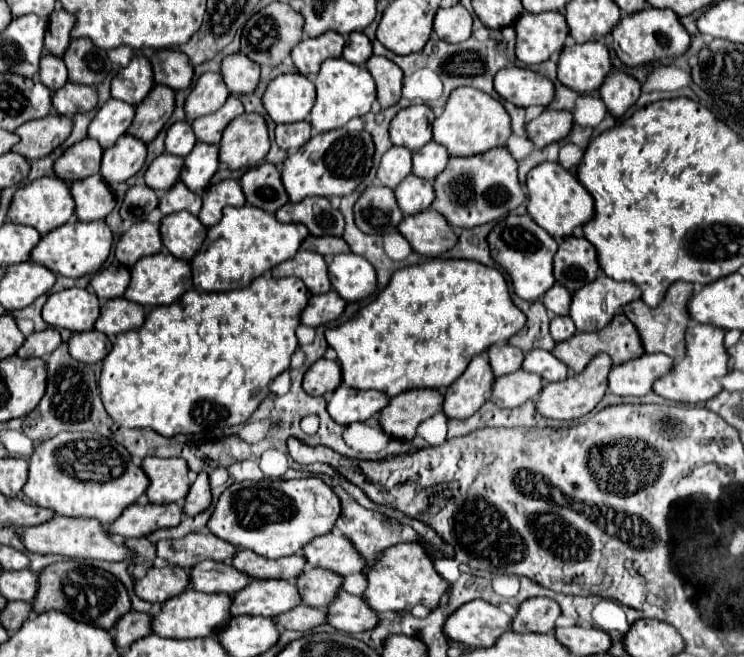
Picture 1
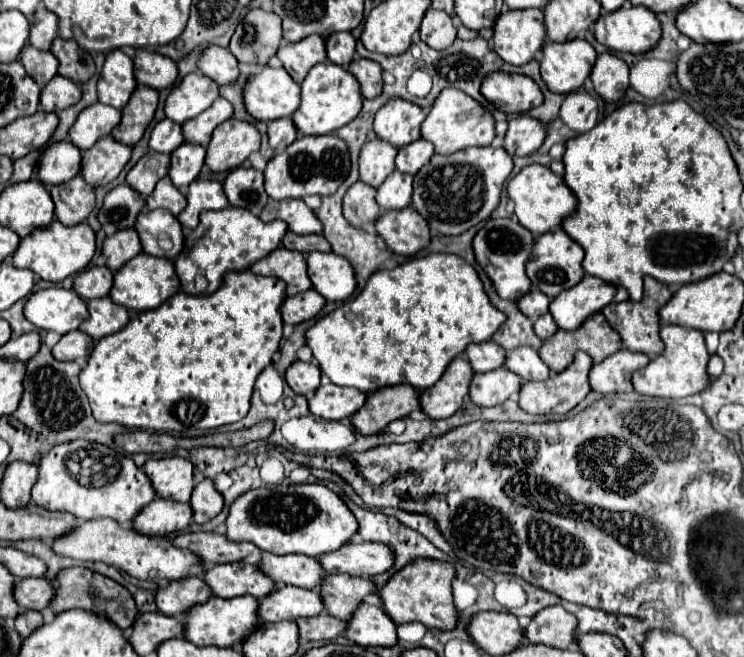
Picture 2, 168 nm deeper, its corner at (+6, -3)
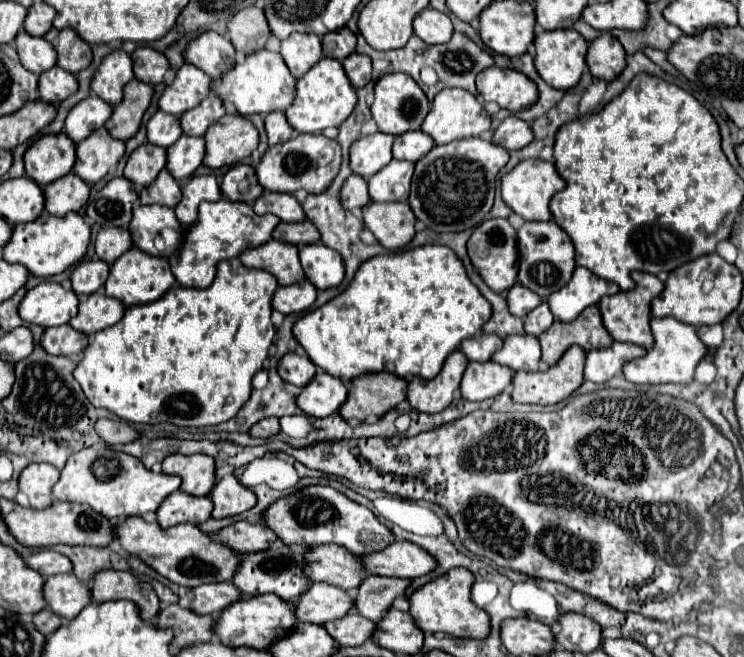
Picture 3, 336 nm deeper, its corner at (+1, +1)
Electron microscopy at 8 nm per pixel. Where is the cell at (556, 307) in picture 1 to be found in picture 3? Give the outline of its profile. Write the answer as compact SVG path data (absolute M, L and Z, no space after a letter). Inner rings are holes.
M515 284L509 294L507 294L507 304L511 314L525 318L533 308L537 308L543 302L543 298L539 294L535 294L533 290L527 290L521 284Z

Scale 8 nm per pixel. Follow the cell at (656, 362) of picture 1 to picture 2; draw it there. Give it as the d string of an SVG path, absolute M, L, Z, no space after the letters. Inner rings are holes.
M626 348L614 352L600 364L594 364L588 376L590 388L600 394L612 392L632 392L632 372L646 366L650 358L642 352L630 352Z

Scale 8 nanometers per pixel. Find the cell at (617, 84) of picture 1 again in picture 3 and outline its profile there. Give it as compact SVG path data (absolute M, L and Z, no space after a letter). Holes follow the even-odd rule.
M605 32L603 36L591 42L587 52L587 68L595 78L607 84L613 82L627 68L625 48L613 34Z

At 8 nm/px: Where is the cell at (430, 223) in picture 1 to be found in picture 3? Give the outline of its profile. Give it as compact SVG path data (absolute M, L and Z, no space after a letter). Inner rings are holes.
M409 202L391 204L367 204L363 208L363 222L389 250L405 248L415 236L415 214Z

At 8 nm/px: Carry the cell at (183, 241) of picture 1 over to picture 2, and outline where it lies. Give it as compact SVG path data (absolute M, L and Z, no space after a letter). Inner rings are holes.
M142 210L142 214L138 214L138 222L134 224L134 230L140 236L142 242L142 252L150 254L150 256L166 256L166 258L176 258L182 248L184 248L184 236L182 236L182 226L178 222L176 216L172 216L166 210ZM160 232L166 232L172 242L174 248L170 252L162 252L156 244L156 238Z

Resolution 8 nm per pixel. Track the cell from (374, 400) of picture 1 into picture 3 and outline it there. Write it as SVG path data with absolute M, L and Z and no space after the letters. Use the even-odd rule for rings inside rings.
M319 372L315 380L307 384L297 396L299 408L315 418L325 418L335 414L347 400L347 388L339 378L331 378L327 372Z

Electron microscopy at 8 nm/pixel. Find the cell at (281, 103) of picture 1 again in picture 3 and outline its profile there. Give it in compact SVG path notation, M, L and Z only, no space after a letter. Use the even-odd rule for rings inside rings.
M259 50L255 54L245 56L245 60L239 60L233 70L229 70L219 86L213 86L213 92L219 94L225 102L233 104L235 110L243 116L249 114L269 114L277 110L287 110L287 106L295 100L295 78L287 70L287 64L283 62L281 54Z

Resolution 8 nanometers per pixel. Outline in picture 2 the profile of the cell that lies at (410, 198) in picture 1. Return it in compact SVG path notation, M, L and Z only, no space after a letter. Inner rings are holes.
M394 170L382 186L376 188L376 202L380 206L380 212L390 210L402 210L412 204L412 174L402 174Z

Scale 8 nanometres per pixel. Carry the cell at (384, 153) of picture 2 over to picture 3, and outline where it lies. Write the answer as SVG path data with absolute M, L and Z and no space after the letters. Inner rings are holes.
M375 132L371 136L363 136L353 142L349 158L351 158L351 170L363 178L371 178L381 168L385 168L391 160L391 148L393 148L391 134Z

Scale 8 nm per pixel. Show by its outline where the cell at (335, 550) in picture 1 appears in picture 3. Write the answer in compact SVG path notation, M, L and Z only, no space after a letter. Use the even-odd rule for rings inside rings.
M391 542L385 550L359 556L367 574L415 578L435 568L433 558L413 542Z

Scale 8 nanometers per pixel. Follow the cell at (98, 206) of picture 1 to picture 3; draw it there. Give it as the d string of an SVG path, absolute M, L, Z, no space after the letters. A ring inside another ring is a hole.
M69 172L67 176L47 184L43 192L45 210L53 216L65 216L69 212L79 212L87 204L91 188L75 172Z

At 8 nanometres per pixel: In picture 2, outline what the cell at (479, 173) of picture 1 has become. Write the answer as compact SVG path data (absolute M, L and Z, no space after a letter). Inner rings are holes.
M466 148L454 154L434 154L414 176L412 208L426 218L430 230L458 236L486 220L500 202L500 192L512 172L512 158L504 148Z

